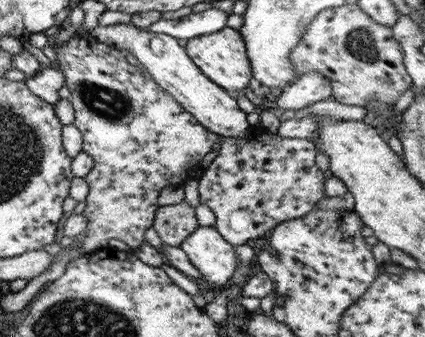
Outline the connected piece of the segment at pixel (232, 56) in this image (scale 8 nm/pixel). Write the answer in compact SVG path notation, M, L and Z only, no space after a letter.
M223 27L215 33L199 35L199 37L187 40L184 50L187 57L199 68L199 71L226 92L241 91L248 86L252 71L245 47L243 47L243 39L239 37L237 30Z

